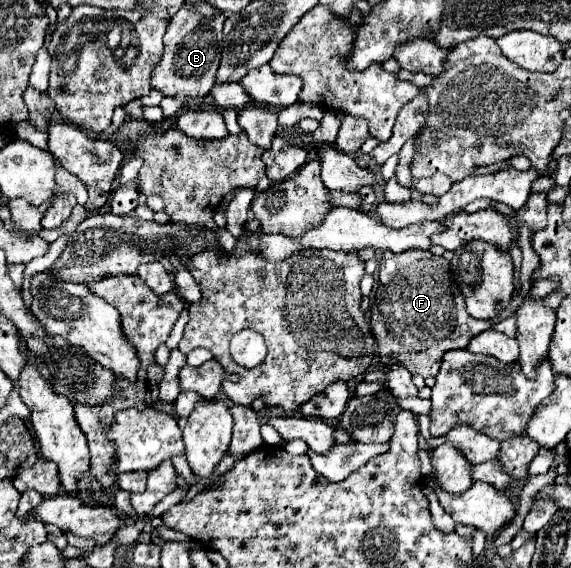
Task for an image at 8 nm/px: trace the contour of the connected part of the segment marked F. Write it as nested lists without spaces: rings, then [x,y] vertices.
[[[408,250],[402,254],[382,254],[378,290],[370,308],[370,326],[384,368],[396,364],[410,374],[430,378],[438,374],[444,352],[466,348],[474,336],[490,328],[490,322],[476,320],[466,312],[464,296],[444,256],[434,256],[428,250]]]

